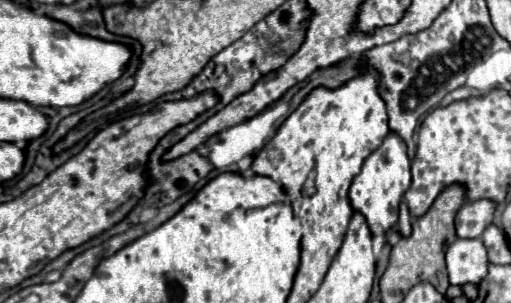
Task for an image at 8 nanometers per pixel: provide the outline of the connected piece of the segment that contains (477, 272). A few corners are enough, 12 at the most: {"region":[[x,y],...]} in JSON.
{"region":[[458,238],[446,252],[450,284],[488,274],[480,238]]}

